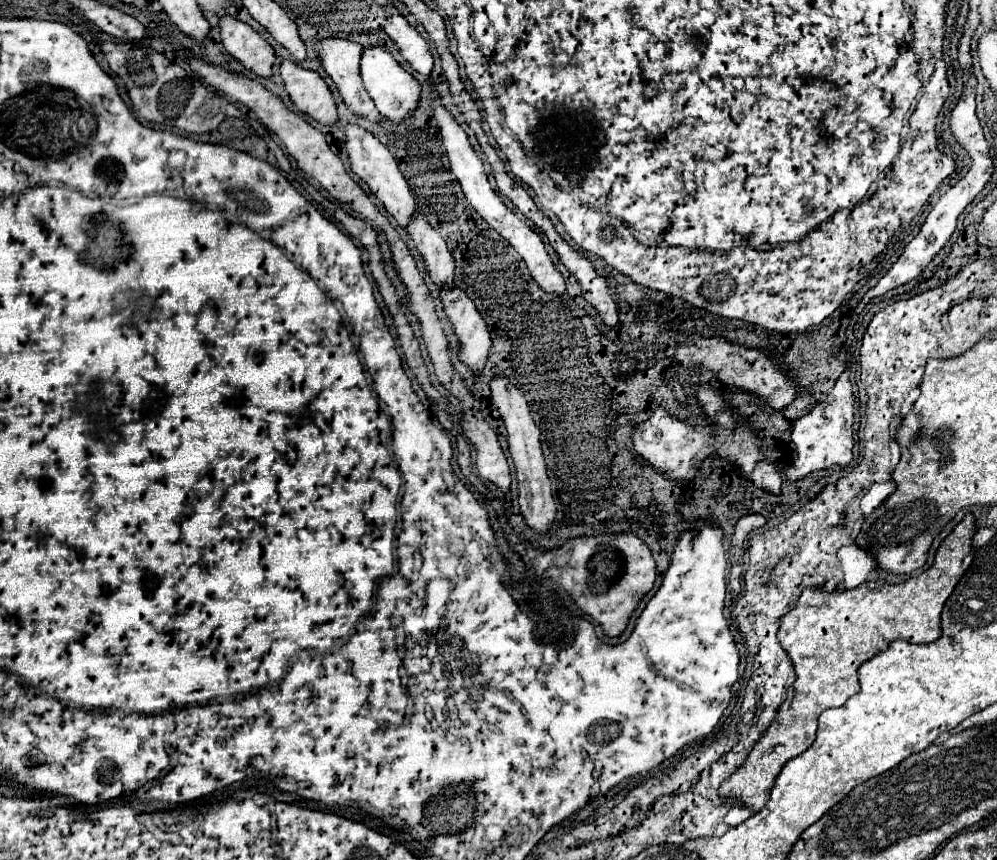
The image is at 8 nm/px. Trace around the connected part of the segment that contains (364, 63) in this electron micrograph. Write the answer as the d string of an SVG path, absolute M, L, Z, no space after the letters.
M369 46L363 50L363 58L361 58L361 78L365 84L365 90L369 92L369 96L373 98L377 110L383 114L383 118L387 118L393 124L401 124L407 118L413 116L413 112L419 106L419 94L421 94L421 86L419 82L403 70L403 66L399 66L395 62L395 58L387 52L387 48L383 46Z

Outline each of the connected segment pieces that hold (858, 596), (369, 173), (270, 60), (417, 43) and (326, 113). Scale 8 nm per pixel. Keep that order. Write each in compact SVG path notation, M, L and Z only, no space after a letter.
M967 514L957 528L943 540L937 558L921 576L911 576L899 584L877 582L877 588L861 584L853 590L825 592L823 588L805 588L797 606L781 618L779 642L791 654L797 680L787 692L775 720L753 746L743 766L733 772L719 788L723 798L737 798L745 806L759 812L775 784L785 762L803 754L817 732L817 718L827 708L837 708L859 692L857 670L863 662L889 648L897 638L911 644L931 644L941 636L941 610L953 588L971 566L975 550L973 536L977 532L975 516Z
M351 124L347 128L347 140L345 140L343 148L349 152L351 170L369 186L369 190L377 196L377 200L385 206L385 210L397 220L397 224L401 228L407 228L413 218L413 212L415 212L415 200L411 196L409 184L403 178L395 158L391 156L391 152L371 132L367 132L355 124Z
M223 16L221 38L227 54L241 62L243 68L263 78L273 76L275 52L249 24L243 24L231 16Z
M387 6L387 10L391 12L387 12L387 20L383 24L385 34L395 42L401 56L411 64L415 72L419 72L421 76L429 76L433 68L433 56L427 48L427 42L417 34L413 26L409 26L409 22L397 12L397 8Z
M285 60L281 64L281 76L291 102L299 112L309 114L313 120L325 126L337 124L339 116L333 94L317 72L311 72L297 62Z

